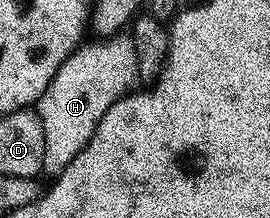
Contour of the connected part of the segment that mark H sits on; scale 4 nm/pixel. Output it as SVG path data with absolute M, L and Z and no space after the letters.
M116 35L94 43L96 45L80 44L67 56L37 102L41 131L45 133L43 167L48 174L59 174L77 159L94 135L97 123L101 123L105 111L132 92L134 85L131 84L136 84L139 75L137 51L130 36Z

